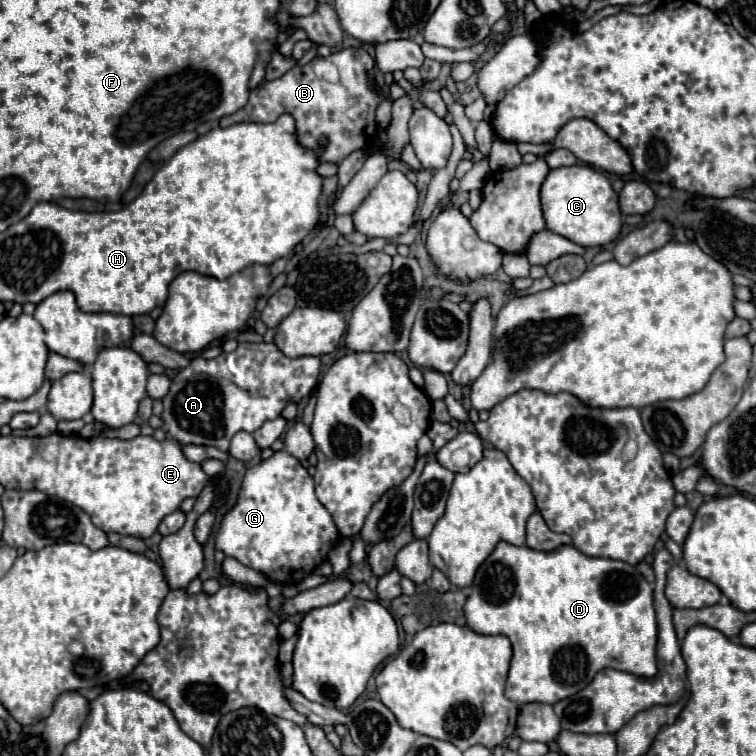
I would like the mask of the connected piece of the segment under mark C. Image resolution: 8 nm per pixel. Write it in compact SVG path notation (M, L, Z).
M574 164L550 170L542 184L540 198L546 228L584 248L604 246L620 234L622 214L618 208L618 194L612 190L608 178L592 166Z

